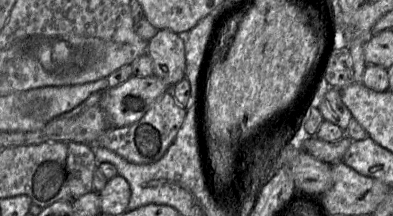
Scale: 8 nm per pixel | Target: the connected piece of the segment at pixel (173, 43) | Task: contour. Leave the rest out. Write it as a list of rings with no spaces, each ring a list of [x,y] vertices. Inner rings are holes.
[[[159,29],[147,42],[147,54],[152,60],[153,74],[172,88],[185,77],[185,47],[181,37]]]

